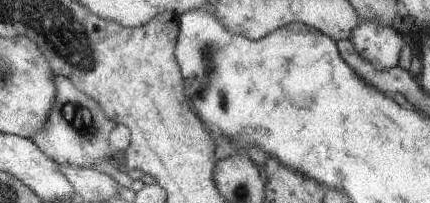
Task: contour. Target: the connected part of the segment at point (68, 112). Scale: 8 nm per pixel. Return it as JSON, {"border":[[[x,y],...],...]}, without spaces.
{"border":[[[55,76],[55,93],[57,99],[53,101],[53,107],[47,115],[47,123],[39,133],[32,137],[31,141],[49,157],[53,162],[73,167],[92,168],[95,163],[114,162],[118,164],[119,156],[111,153],[109,149],[109,133],[115,129],[116,124],[107,119],[107,115],[101,111],[101,107],[85,97],[69,79]]]}

